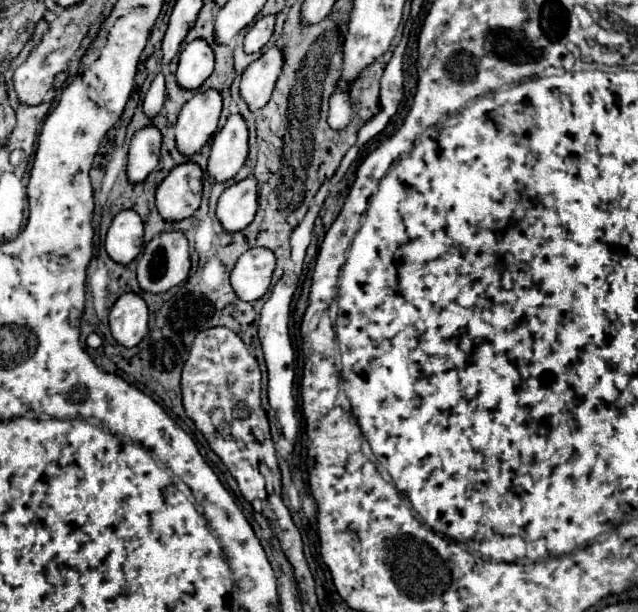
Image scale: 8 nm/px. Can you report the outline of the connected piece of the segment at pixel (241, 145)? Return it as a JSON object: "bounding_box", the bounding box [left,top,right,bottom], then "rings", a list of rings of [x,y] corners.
{"bounding_box":[208,114,248,182],"rings":[[[230,114],[224,128],[214,134],[208,172],[218,182],[236,176],[248,156],[248,126],[242,114]]]}

